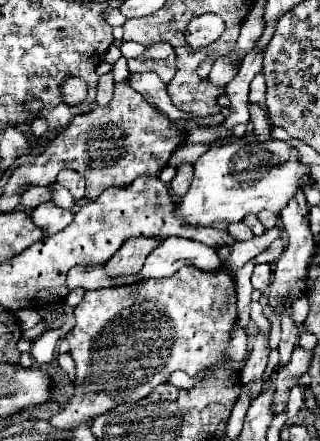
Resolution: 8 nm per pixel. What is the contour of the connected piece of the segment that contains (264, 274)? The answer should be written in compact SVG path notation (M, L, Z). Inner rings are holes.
M258 264L254 268L254 274L252 274L252 286L260 292L264 292L272 282L272 266L270 264Z

